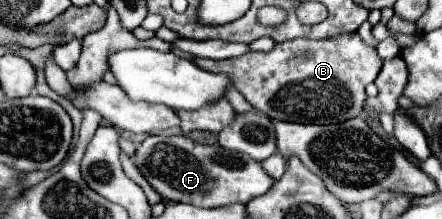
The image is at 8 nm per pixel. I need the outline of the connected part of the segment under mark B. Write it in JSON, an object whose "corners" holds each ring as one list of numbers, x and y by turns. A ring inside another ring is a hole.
{"corners":[[357,33,337,35,331,39,293,39,277,43,269,53,245,53,235,59,195,59,205,71,233,75,237,91,261,113,271,119,293,123,343,123,359,117,365,107,365,88,375,81,383,59,377,51,361,41],[281,89,281,97,279,97]]}

